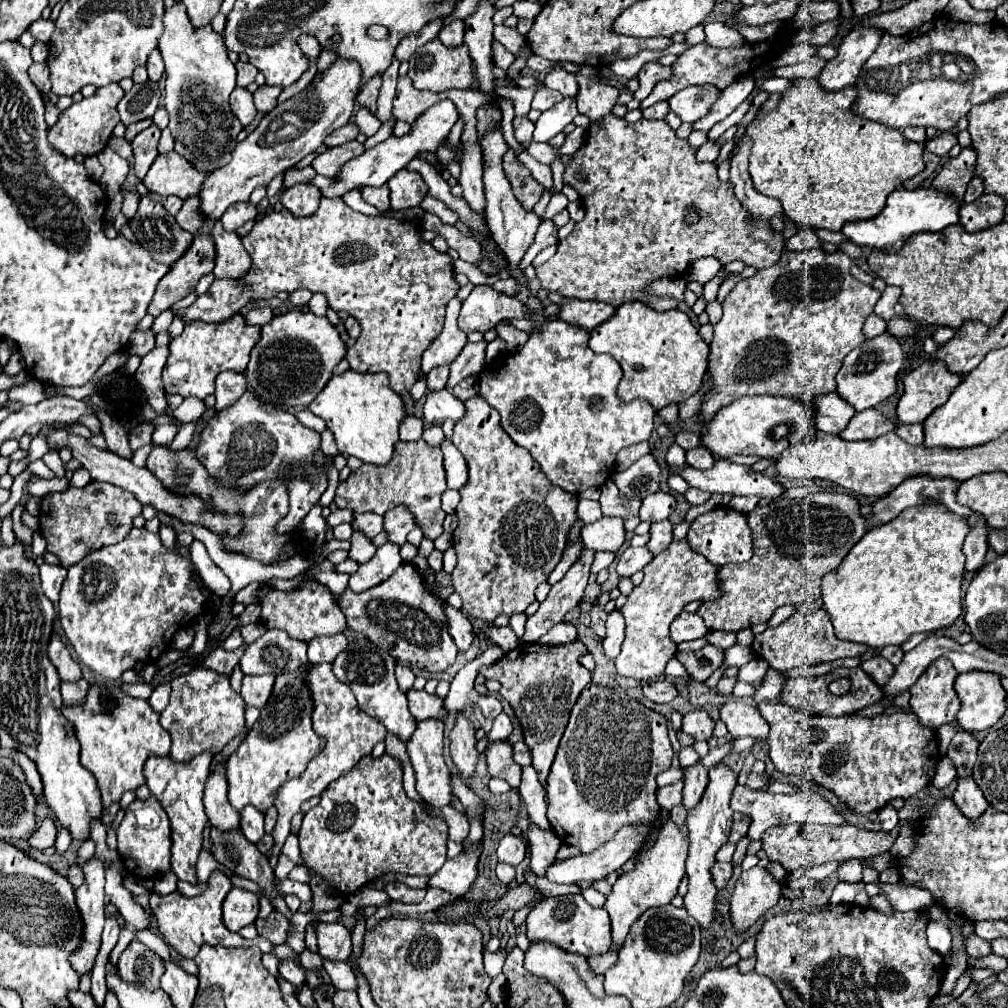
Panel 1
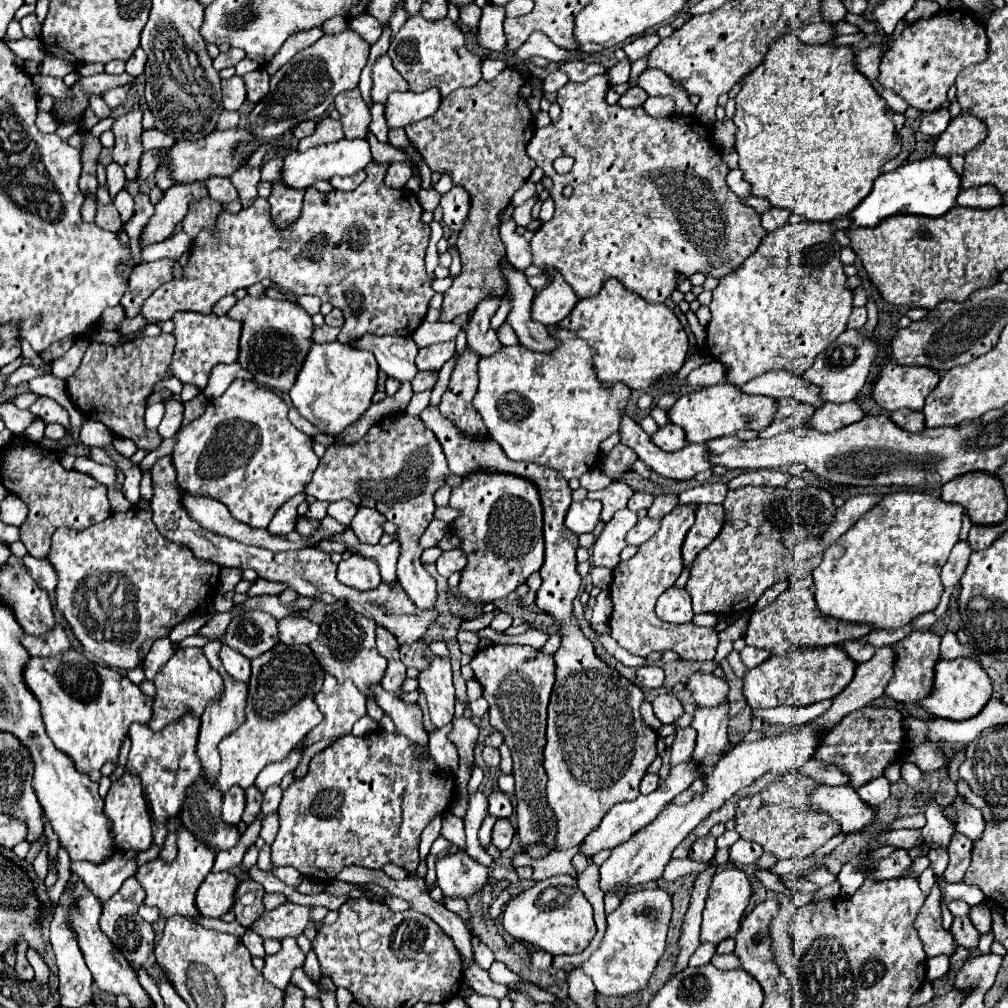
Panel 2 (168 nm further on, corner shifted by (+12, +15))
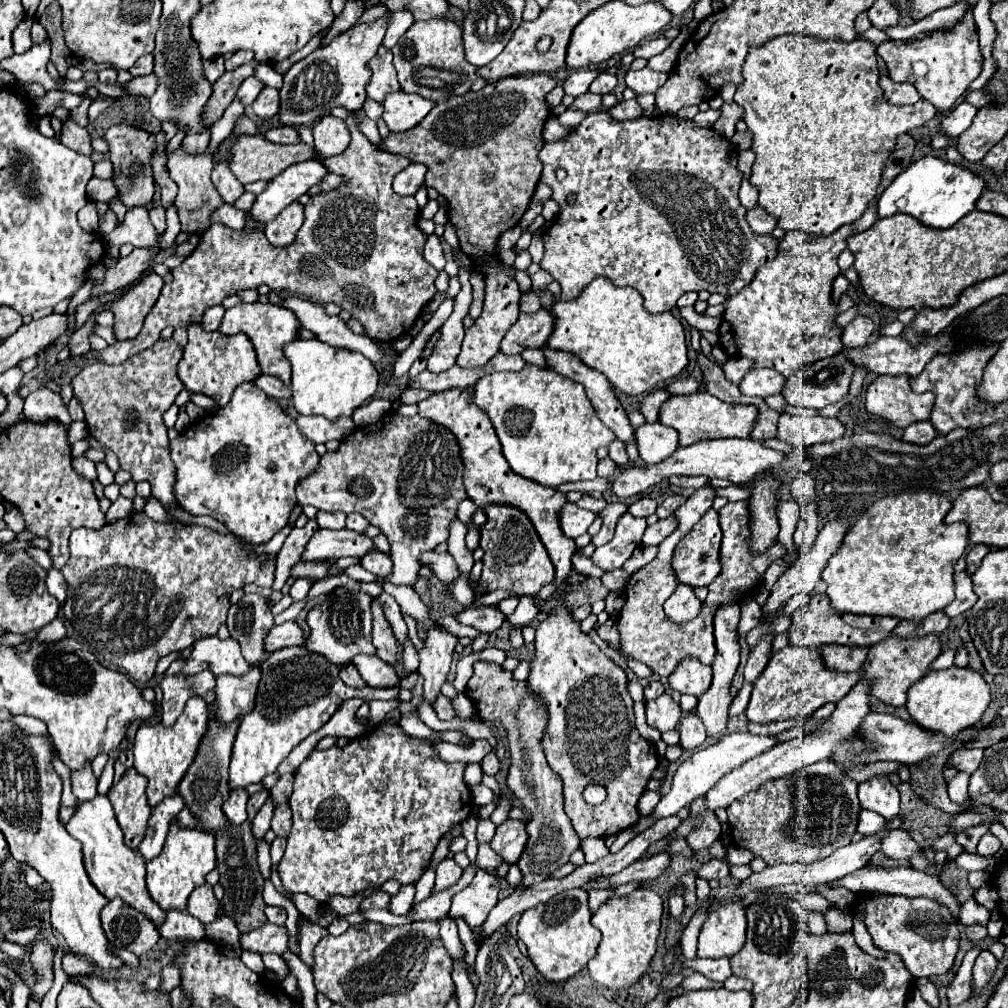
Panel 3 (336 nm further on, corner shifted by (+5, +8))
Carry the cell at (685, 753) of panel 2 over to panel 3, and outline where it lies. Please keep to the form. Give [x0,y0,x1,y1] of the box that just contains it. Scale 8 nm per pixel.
[680,711,706,749]

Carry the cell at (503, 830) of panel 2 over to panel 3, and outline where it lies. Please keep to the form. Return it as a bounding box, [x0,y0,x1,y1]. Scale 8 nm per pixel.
[490,819,528,863]

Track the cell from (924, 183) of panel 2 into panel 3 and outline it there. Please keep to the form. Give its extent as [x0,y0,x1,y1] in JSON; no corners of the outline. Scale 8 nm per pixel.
[878,157,986,229]

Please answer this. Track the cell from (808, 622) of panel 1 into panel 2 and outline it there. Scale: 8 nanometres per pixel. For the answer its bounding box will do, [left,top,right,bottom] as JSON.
[745,586,871,656]

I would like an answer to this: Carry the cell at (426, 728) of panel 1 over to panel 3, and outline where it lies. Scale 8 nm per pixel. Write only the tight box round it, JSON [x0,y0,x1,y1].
[340,667,366,687]

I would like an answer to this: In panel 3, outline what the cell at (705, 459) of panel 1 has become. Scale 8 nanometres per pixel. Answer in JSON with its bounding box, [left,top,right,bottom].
[636,423,678,463]

